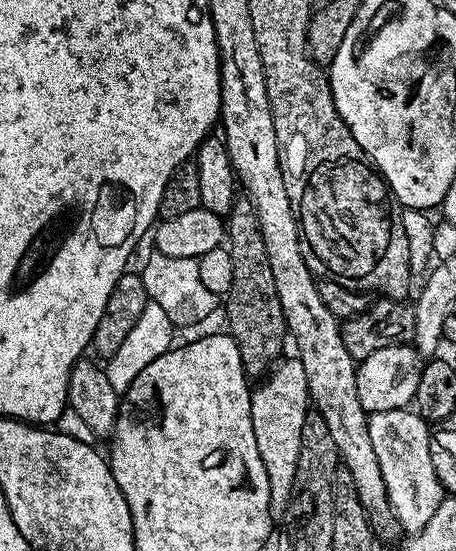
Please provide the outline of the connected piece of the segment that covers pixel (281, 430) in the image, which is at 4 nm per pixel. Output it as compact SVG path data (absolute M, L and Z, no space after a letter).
M299 359L281 360L267 374L260 386L252 389L250 403L250 419L254 423L254 440L258 442L258 455L262 459L262 467L266 467L266 479L270 483L270 511L273 518L283 518L286 503L290 503L290 491L294 487L294 475L298 471L298 451L302 451L302 423L310 412L310 398L306 383L306 370Z

